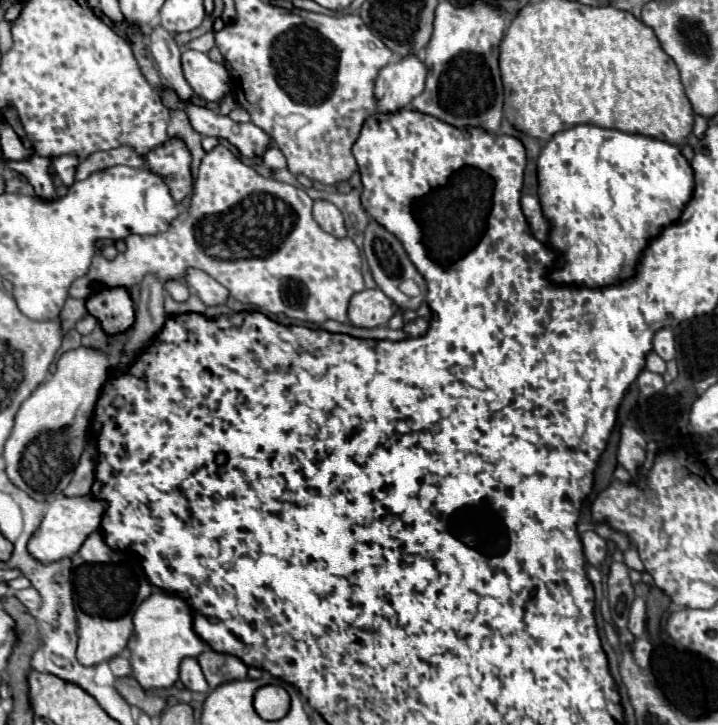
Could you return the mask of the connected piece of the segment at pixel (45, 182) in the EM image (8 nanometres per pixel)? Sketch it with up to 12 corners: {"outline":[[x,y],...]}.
{"outline":[[46,157],[6,161],[32,183],[36,195],[46,201],[56,197],[48,175]]}

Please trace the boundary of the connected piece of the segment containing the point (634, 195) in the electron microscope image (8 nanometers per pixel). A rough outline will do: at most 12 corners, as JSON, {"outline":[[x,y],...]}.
{"outline":[[556,133],[538,197],[558,285],[632,277],[690,201],[668,141]]}

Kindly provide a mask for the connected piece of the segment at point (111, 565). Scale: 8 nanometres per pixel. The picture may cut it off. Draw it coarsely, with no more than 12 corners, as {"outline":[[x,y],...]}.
{"outline":[[100,531],[74,555],[76,659],[118,657],[152,595],[140,557]]}

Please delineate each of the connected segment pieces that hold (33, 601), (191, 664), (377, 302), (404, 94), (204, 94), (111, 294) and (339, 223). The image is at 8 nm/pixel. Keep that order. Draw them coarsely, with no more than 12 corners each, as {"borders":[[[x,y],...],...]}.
{"borders":[[[28,587],[16,591],[18,597],[30,611],[40,607],[40,595]],[[194,657],[180,663],[180,681],[190,691],[210,691]],[[376,287],[352,297],[356,327],[386,325],[396,303]],[[418,55],[380,69],[378,111],[410,105],[424,91],[426,65]],[[184,51],[182,69],[192,91],[220,101],[230,89],[224,65],[206,53]],[[94,283],[86,309],[108,335],[126,333],[134,301],[126,287]],[[314,201],[314,219],[330,235],[346,237],[344,217],[330,201]]]}

